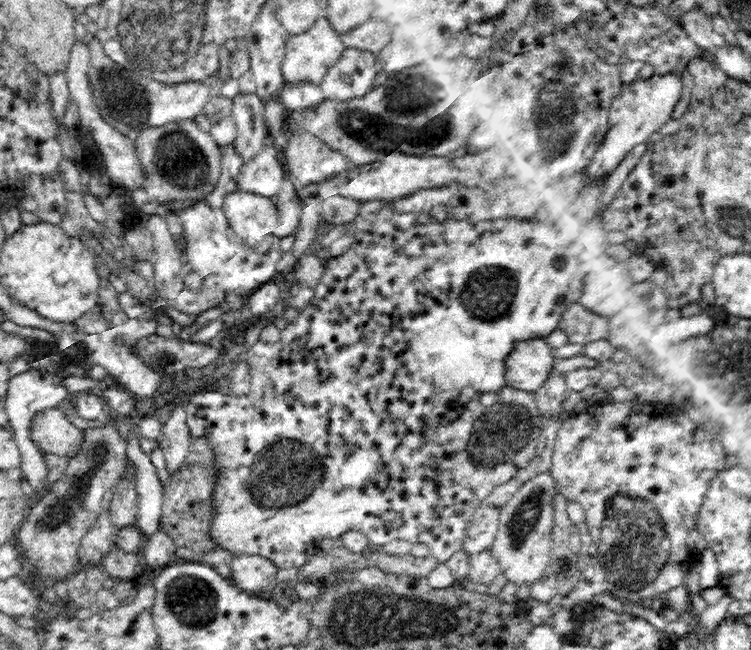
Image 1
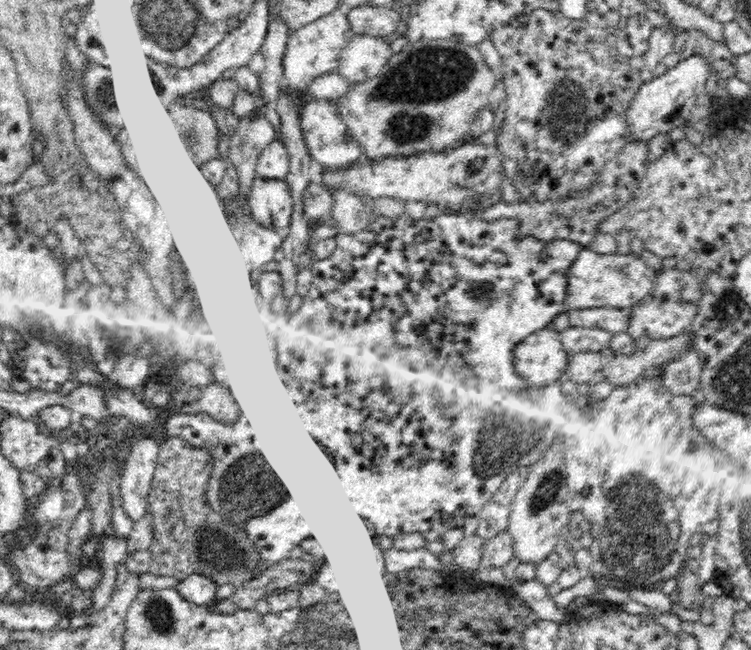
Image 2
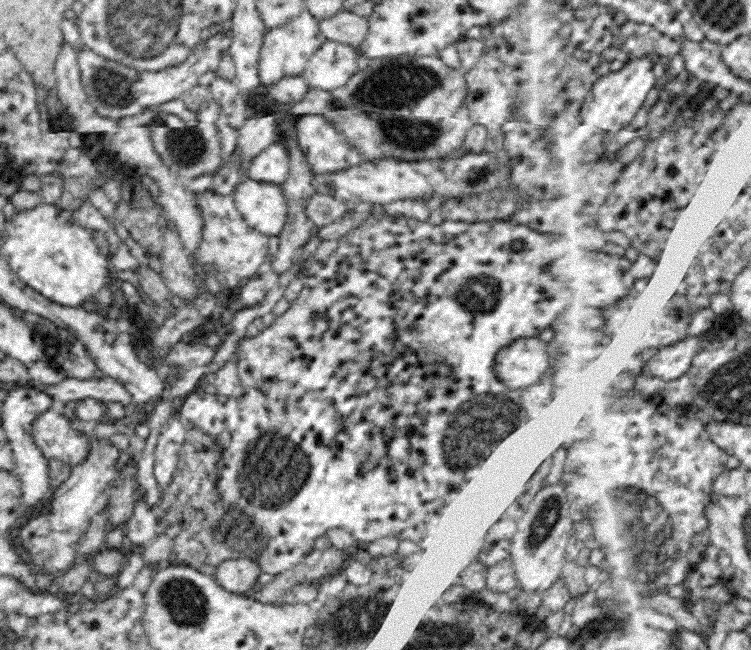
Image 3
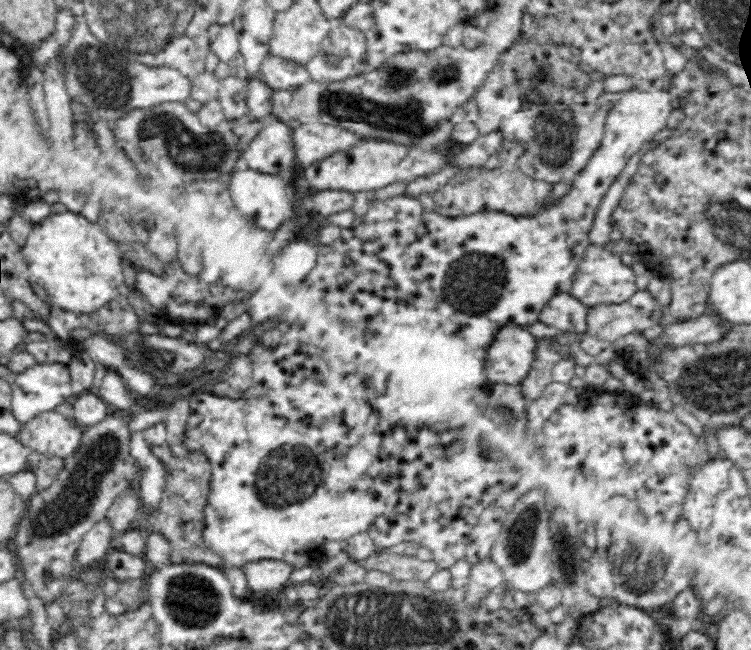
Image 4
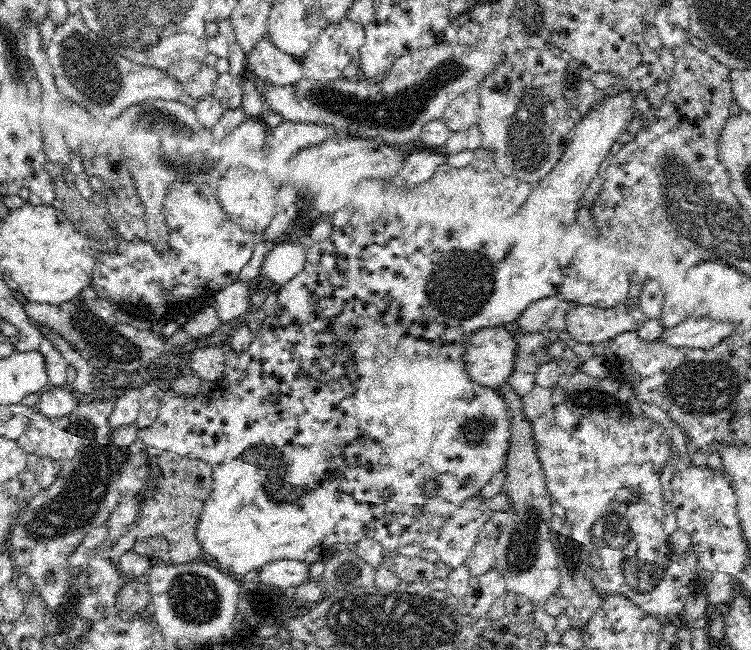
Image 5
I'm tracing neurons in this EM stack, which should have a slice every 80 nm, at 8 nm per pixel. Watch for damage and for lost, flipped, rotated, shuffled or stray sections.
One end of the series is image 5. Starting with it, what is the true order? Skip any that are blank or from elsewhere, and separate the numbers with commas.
5, 4, 1, 3, 2

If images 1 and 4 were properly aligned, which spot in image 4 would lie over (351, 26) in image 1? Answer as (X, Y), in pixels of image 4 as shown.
(336, 10)

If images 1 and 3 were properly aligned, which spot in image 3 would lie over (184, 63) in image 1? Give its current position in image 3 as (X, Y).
(167, 51)

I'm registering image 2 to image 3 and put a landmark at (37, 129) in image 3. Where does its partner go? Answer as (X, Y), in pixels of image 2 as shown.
(32, 139)

